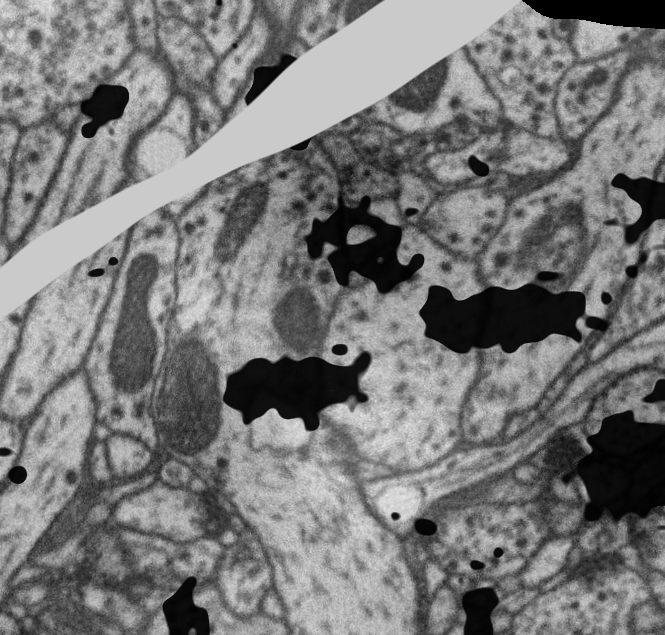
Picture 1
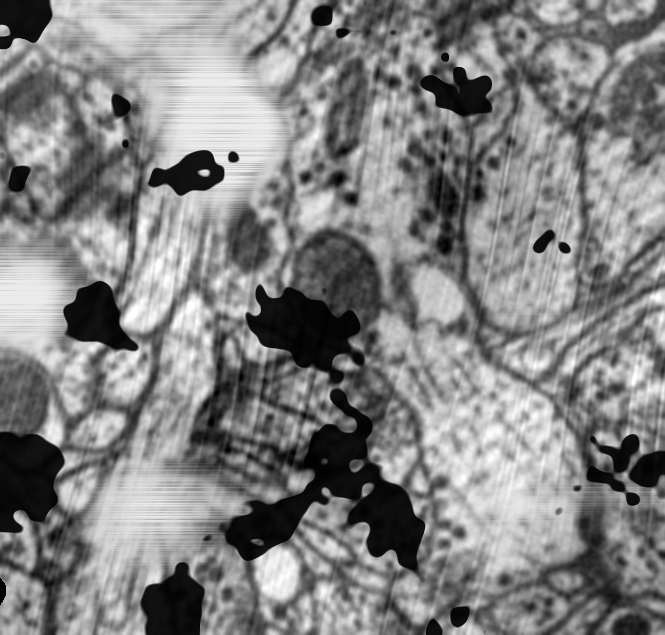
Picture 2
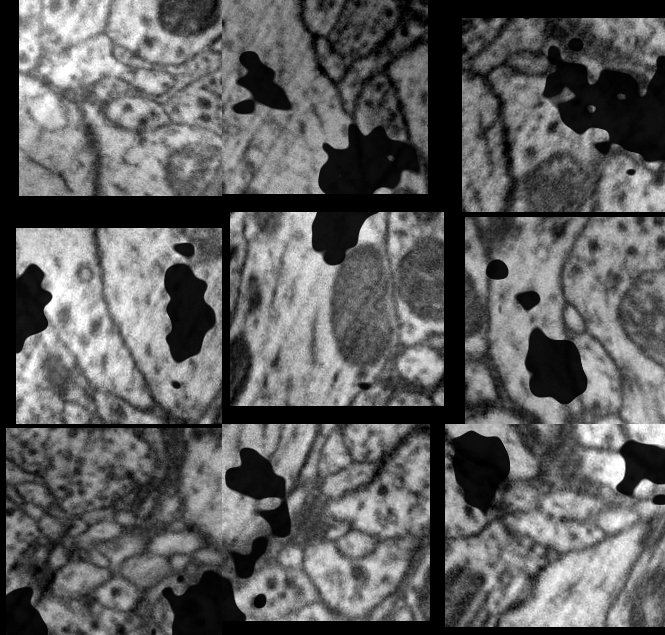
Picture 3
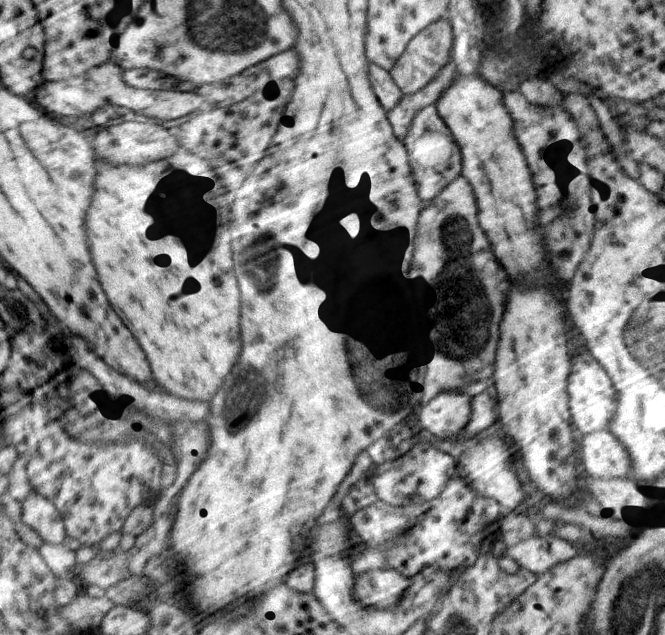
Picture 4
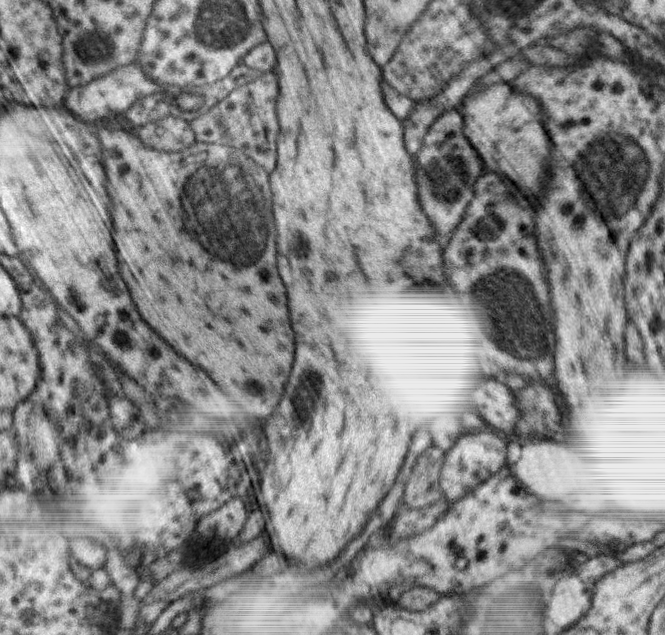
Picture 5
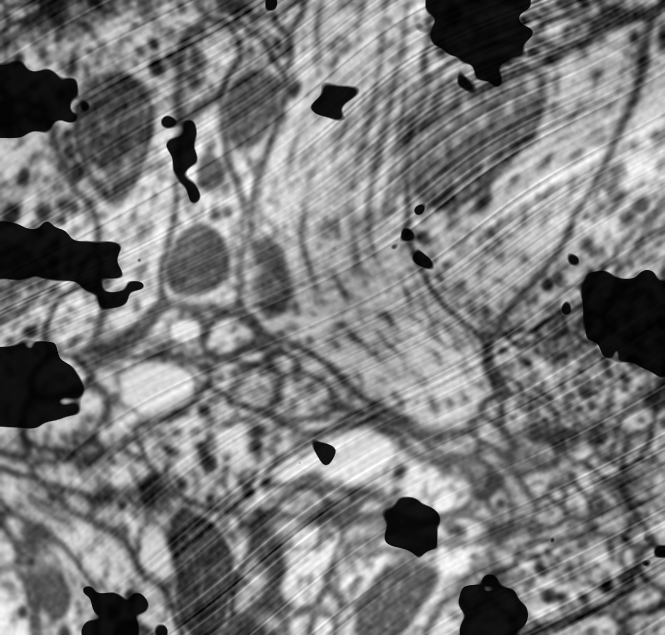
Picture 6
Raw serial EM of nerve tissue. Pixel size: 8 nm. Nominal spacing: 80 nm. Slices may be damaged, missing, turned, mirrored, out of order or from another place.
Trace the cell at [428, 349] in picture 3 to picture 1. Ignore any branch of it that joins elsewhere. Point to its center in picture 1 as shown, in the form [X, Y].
[126, 457]

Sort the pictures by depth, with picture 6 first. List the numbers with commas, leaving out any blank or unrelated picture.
6, 5, 3, 4, 1, 2

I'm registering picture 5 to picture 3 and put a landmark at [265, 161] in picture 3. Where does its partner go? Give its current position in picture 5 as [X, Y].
[320, 199]

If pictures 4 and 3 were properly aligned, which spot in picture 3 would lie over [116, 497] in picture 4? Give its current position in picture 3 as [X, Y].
[107, 483]

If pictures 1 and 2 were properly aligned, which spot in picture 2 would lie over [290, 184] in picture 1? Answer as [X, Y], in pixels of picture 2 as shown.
[387, 45]

